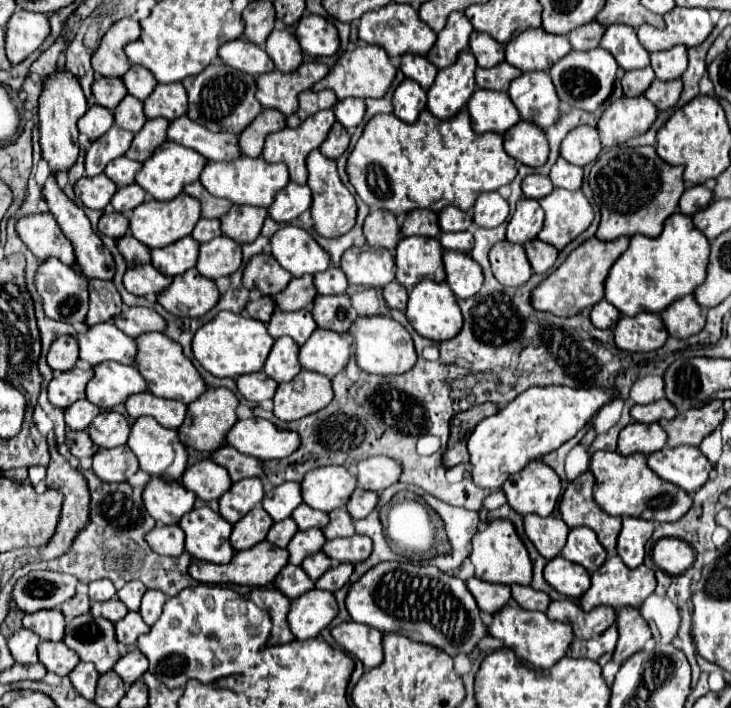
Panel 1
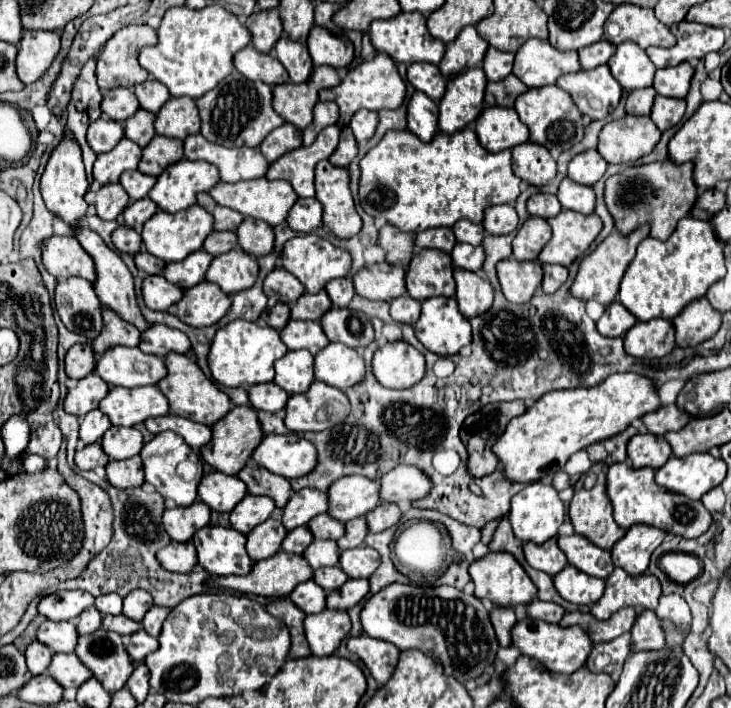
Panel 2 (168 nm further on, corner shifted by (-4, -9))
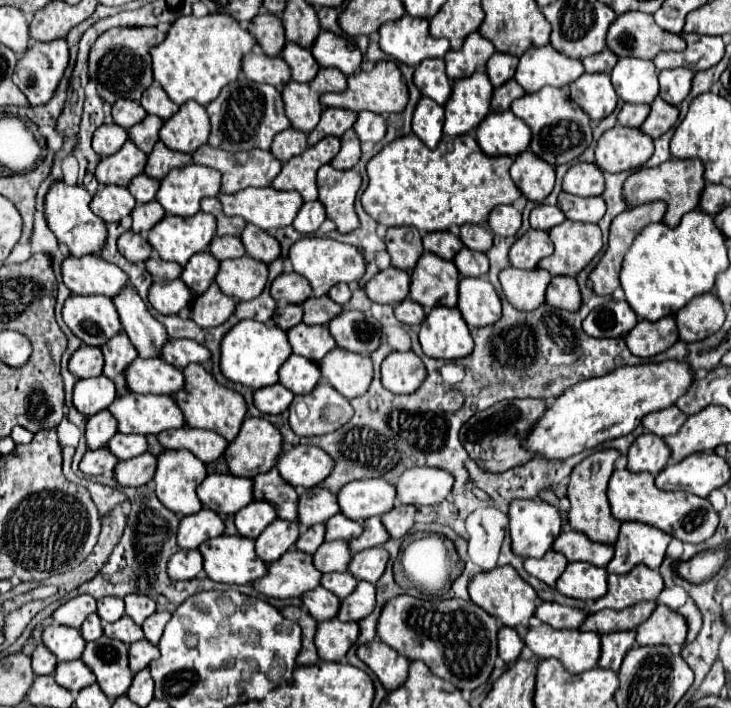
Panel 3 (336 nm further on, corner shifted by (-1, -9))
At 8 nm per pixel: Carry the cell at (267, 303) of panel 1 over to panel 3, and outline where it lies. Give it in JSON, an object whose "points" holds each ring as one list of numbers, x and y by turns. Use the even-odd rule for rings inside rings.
{"points":[[283,303,277,307,275,315,273,315,273,321,277,327,281,327,283,331,289,331,291,327,295,327,297,323,303,321,303,307,301,305,289,305,289,303]]}

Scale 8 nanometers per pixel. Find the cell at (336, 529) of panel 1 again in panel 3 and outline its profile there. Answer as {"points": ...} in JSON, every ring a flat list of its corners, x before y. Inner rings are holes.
{"points":[[379,517,367,519,367,521,363,523,363,527,365,527,365,531,363,531,359,537,355,537,353,541,349,541,349,543,351,543,351,551,355,551,355,553,359,553,359,551,363,551,363,549,379,547,379,545,383,545,383,543,387,543,387,541,391,539]]}

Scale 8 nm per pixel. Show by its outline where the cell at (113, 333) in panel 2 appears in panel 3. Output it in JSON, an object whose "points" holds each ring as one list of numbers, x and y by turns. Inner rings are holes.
{"points":[[117,335,115,339,111,339,111,343,105,343,101,347,103,355,105,355,105,371,103,375,109,377,119,395,127,395,127,381,125,381,125,369,133,363,133,359,137,357,135,347,131,347,131,341,127,339,127,335]]}

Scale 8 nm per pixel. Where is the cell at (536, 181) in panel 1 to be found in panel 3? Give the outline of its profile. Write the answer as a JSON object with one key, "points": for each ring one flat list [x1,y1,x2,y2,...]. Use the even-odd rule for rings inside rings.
{"points":[[537,205,531,211,531,227,541,229,541,231,551,231,553,227,561,225,565,221,565,215,559,207,549,207,549,205]]}

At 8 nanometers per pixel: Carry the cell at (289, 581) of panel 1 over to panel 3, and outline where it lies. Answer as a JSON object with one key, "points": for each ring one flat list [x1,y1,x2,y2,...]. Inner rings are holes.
{"points":[[317,587,315,591,309,591,307,595,301,597,305,609,321,623,321,621,329,621,335,619,339,613,339,605,341,599,337,599,337,595,333,595,331,591,327,591,325,587]]}

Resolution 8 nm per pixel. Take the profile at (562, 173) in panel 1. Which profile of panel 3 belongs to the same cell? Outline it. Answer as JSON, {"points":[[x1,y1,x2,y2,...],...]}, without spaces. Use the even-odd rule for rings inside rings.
{"points":[[561,193,559,195,559,209,565,213,569,221,579,221,579,223,599,223,599,219,605,215,607,205,601,197,591,197,591,199,579,199,575,195]]}

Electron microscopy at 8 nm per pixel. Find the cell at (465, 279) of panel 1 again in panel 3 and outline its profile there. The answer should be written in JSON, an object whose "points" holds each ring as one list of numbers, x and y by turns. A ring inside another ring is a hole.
{"points":[[465,277,459,283,459,305,463,319,471,329,487,327,501,317,501,299,485,277]]}

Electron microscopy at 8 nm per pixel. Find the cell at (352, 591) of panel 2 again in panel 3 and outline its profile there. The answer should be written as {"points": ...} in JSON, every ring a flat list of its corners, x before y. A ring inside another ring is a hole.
{"points":[[359,581,359,587,341,601,339,617,341,621,361,621,375,609,375,585]]}

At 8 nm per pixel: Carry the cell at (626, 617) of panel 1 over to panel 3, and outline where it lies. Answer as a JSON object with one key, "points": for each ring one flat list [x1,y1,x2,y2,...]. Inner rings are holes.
{"points":[[663,603,657,605,653,615,637,627,637,645,683,645,687,637,687,619,667,609]]}

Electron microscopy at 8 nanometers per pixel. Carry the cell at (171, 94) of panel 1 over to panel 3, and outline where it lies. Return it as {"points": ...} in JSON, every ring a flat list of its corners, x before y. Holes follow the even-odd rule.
{"points":[[191,101,181,105,179,113,165,121,165,125,159,131,159,137,169,149,193,155,199,147,207,143,209,133,211,123,205,107]]}

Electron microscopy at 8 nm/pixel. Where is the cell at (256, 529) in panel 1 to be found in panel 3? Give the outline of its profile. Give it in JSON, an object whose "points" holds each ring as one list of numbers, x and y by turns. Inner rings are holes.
{"points":[[275,519,275,523,271,527,267,527,267,531,263,531,263,535,259,535,259,539,255,539,257,555,265,563,273,563,285,551,289,551,289,547,293,547,297,543,299,535,301,535,299,523]]}

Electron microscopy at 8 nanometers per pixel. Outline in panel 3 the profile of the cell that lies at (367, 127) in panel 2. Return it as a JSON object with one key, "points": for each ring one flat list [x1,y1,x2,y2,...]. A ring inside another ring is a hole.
{"points":[[361,111,353,129,357,131,361,141,373,141,373,143,379,143,387,133,385,119,371,111]]}

